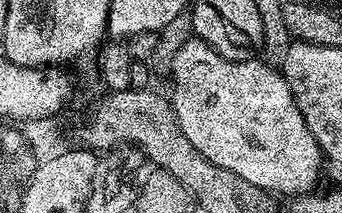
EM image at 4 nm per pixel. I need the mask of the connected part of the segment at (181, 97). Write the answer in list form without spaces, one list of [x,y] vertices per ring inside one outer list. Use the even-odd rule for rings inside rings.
[[[194,36],[178,48],[170,70],[170,101],[178,116],[178,124],[182,124],[186,140],[190,140],[190,144],[194,144],[206,160],[242,176],[242,180],[254,184],[259,190],[267,190],[276,196],[299,196],[317,189],[316,181],[320,174],[322,178],[320,145],[314,140],[310,128],[306,128],[306,120],[302,120],[302,112],[298,112],[294,92],[290,92],[290,84],[286,84],[283,73],[277,67],[263,60],[235,62]]]

